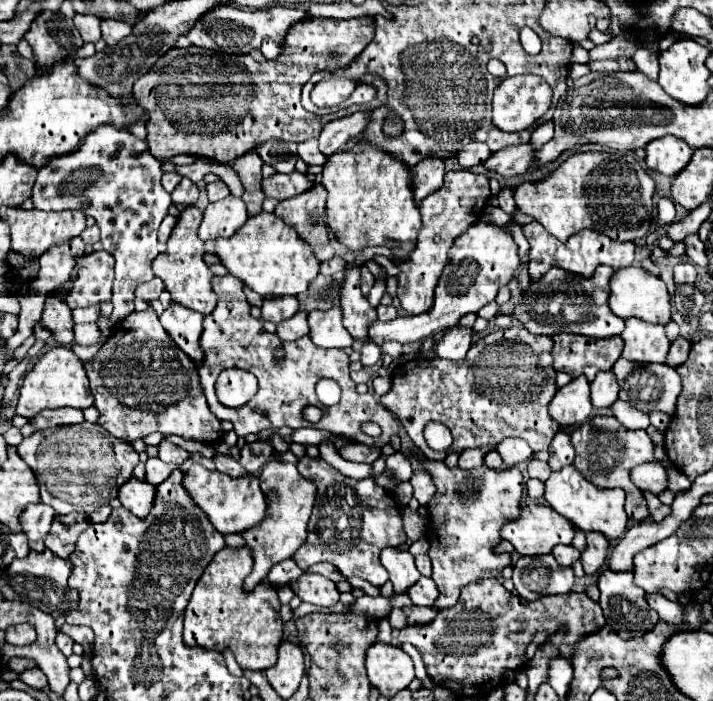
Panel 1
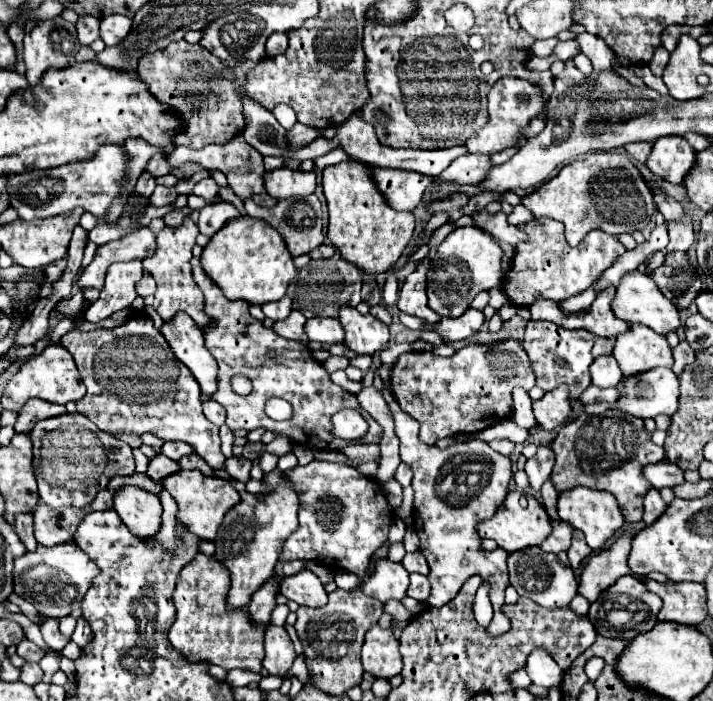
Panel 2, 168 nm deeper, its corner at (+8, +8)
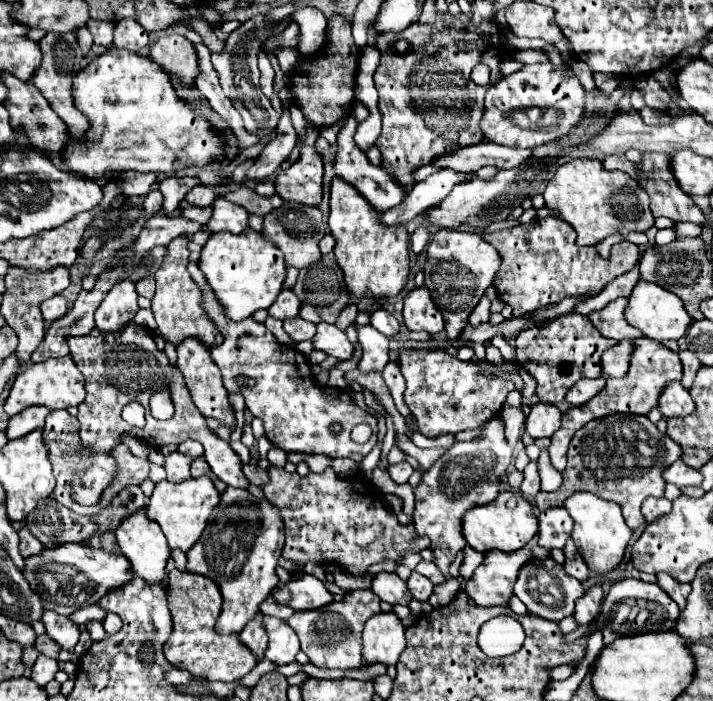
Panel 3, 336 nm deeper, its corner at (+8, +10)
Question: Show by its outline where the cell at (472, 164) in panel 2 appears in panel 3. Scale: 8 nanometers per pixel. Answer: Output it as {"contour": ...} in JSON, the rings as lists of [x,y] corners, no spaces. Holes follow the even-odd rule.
{"contour":[[[451,168],[437,170],[423,182],[417,182],[411,194],[407,194],[401,204],[383,212],[383,224],[407,224],[417,214],[439,206],[443,198],[453,190],[453,186],[465,180],[465,176],[465,172],[457,172]]]}

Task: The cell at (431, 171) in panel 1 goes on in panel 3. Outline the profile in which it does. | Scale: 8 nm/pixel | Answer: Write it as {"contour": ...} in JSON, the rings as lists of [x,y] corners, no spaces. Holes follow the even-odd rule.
{"contour":[[[353,114],[345,118],[345,124],[343,124],[341,132],[337,134],[337,156],[335,156],[335,162],[333,162],[333,170],[335,170],[337,176],[351,180],[355,184],[355,188],[359,188],[359,192],[363,192],[363,196],[367,196],[367,200],[371,200],[371,204],[375,204],[375,208],[379,208],[379,212],[385,212],[405,198],[405,188],[399,182],[395,182],[395,178],[389,176],[383,168],[369,164],[365,152],[361,152],[357,148],[357,144],[353,142],[353,134],[355,134],[357,124],[359,122]]]}

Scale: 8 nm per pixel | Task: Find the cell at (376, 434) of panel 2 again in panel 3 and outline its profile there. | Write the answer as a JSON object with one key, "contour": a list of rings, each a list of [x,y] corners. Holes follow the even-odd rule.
{"contour":[[[189,262],[189,274],[203,290],[203,308],[207,308],[207,314],[211,320],[215,320],[219,332],[223,332],[225,340],[223,344],[211,346],[211,358],[219,366],[223,374],[223,382],[229,392],[239,392],[245,398],[247,410],[251,410],[253,416],[261,418],[265,422],[265,436],[279,446],[285,452],[303,452],[303,454],[327,454],[331,458],[343,456],[351,458],[355,462],[361,462],[363,456],[367,456],[373,446],[377,444],[377,420],[363,412],[347,392],[339,388],[327,388],[319,386],[311,374],[311,366],[307,358],[289,346],[283,346],[277,342],[277,338],[265,328],[265,324],[255,322],[253,318],[233,322],[227,314],[221,302],[217,300],[215,292],[209,288],[205,276],[201,274],[197,262]],[[235,376],[249,376],[255,380],[255,386],[251,388],[239,388],[235,386]],[[339,422],[343,426],[339,436],[331,436],[329,424]],[[357,424],[371,424],[373,436],[367,444],[355,444],[349,434],[353,426]]]}

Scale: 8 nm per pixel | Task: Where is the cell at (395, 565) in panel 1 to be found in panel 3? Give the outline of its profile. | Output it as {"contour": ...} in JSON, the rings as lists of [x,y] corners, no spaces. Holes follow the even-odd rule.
{"contour":[[[379,572],[373,582],[371,582],[371,590],[387,604],[409,604],[411,602],[411,592],[405,584],[405,580],[401,580],[395,572]]]}

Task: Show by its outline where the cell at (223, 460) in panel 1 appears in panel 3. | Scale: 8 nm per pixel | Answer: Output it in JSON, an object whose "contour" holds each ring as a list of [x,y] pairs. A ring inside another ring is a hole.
{"contour":[[[243,464],[243,474],[247,476],[247,480],[255,486],[261,486],[267,482],[267,472],[259,466],[253,466],[253,464]]]}

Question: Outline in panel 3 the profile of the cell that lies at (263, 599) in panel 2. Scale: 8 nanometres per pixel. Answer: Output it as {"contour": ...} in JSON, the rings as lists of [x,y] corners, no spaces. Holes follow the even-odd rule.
{"contour":[[[257,612],[255,618],[245,624],[239,638],[243,640],[243,644],[247,644],[247,648],[251,648],[251,652],[255,652],[255,656],[259,660],[263,658],[263,648],[267,648],[267,632],[263,626],[263,612]]]}

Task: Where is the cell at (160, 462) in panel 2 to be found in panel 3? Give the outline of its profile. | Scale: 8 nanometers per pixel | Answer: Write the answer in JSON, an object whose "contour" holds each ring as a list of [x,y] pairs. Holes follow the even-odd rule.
{"contour":[[[171,452],[169,456],[165,456],[163,468],[167,470],[167,480],[181,482],[181,480],[189,478],[189,464],[191,464],[191,458],[187,458],[179,452]]]}

